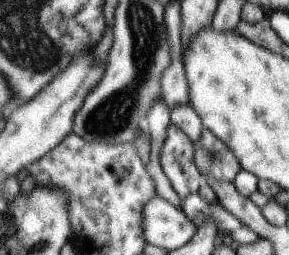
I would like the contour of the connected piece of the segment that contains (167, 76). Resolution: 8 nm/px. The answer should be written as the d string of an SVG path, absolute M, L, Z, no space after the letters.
M181 40L172 44L172 52L176 54L176 59L173 59L173 64L165 71L162 84L163 100L171 110L179 105L192 105L191 83L185 70Z

